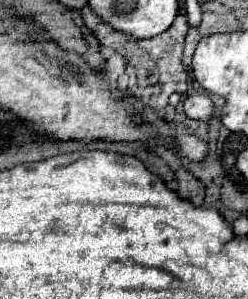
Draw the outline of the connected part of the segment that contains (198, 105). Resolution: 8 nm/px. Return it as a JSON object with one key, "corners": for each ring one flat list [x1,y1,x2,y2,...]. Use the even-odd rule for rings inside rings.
{"corners":[[188,96,184,100,184,112,188,118,208,122,214,116,214,104,208,96]]}

